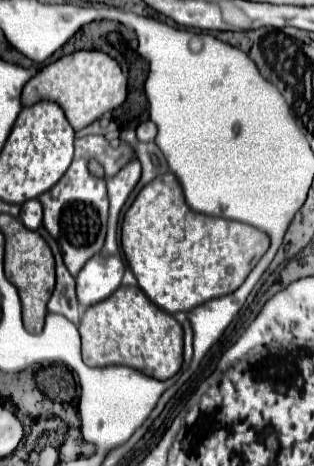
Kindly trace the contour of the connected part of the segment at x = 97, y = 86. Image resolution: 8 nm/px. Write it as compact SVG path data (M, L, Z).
M76 51L60 57L58 61L40 69L22 89L22 105L34 105L38 101L58 103L74 131L84 129L92 121L100 119L106 111L120 107L128 95L126 75L120 65L102 51Z

